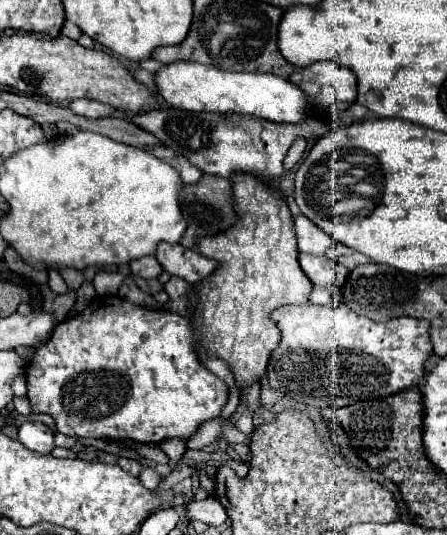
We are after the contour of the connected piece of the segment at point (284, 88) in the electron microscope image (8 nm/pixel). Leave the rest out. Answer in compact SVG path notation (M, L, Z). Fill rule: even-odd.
M171 62L155 72L155 86L161 98L181 110L191 112L235 112L251 114L279 124L299 124L305 120L307 96L291 82L273 74L249 74L249 72L229 72L199 62Z

